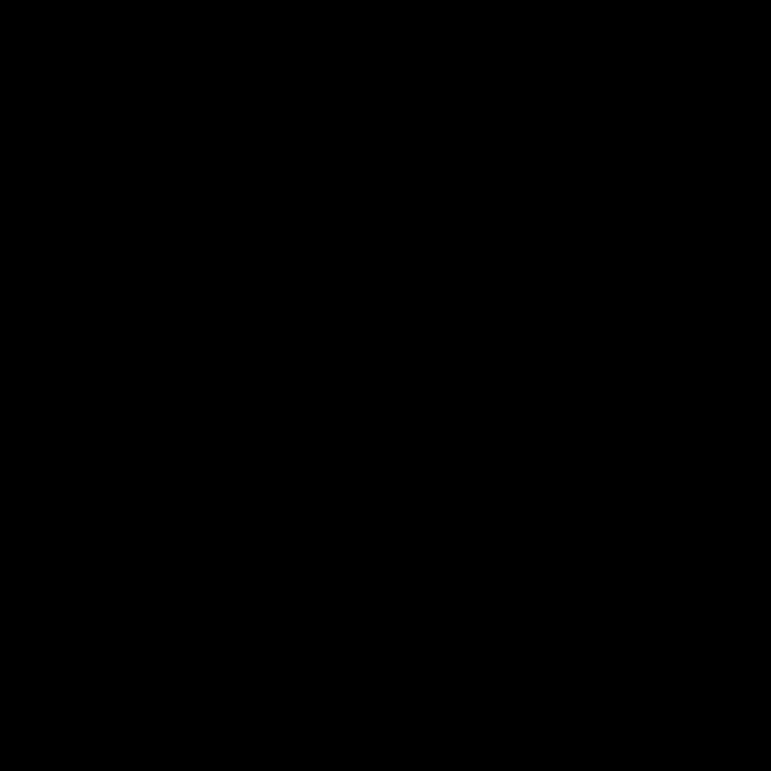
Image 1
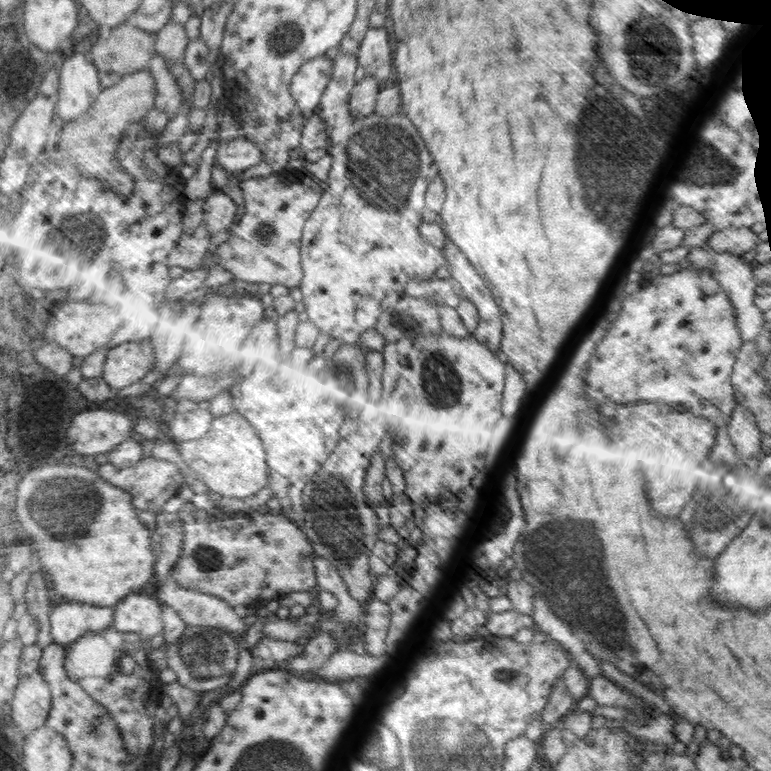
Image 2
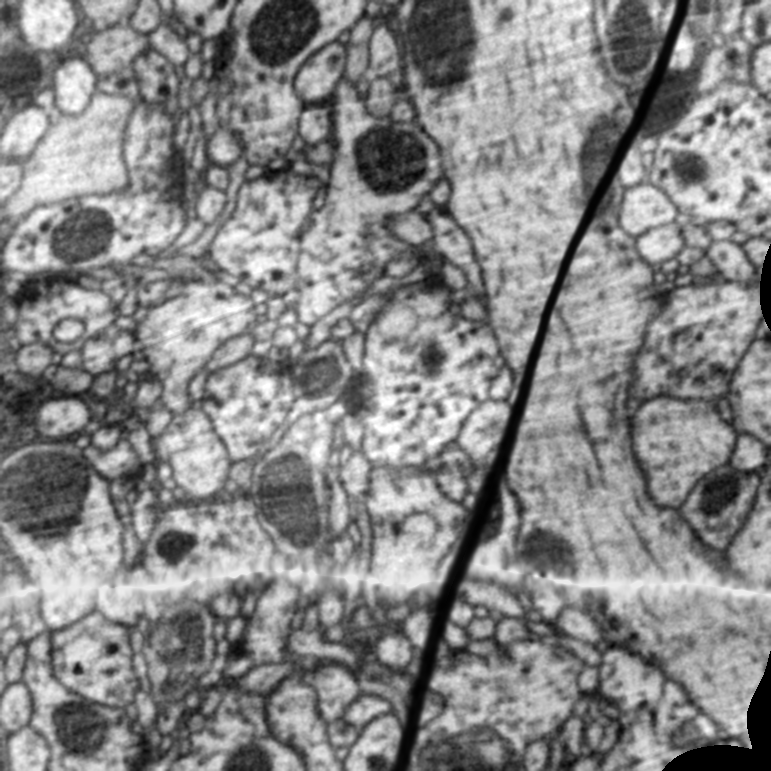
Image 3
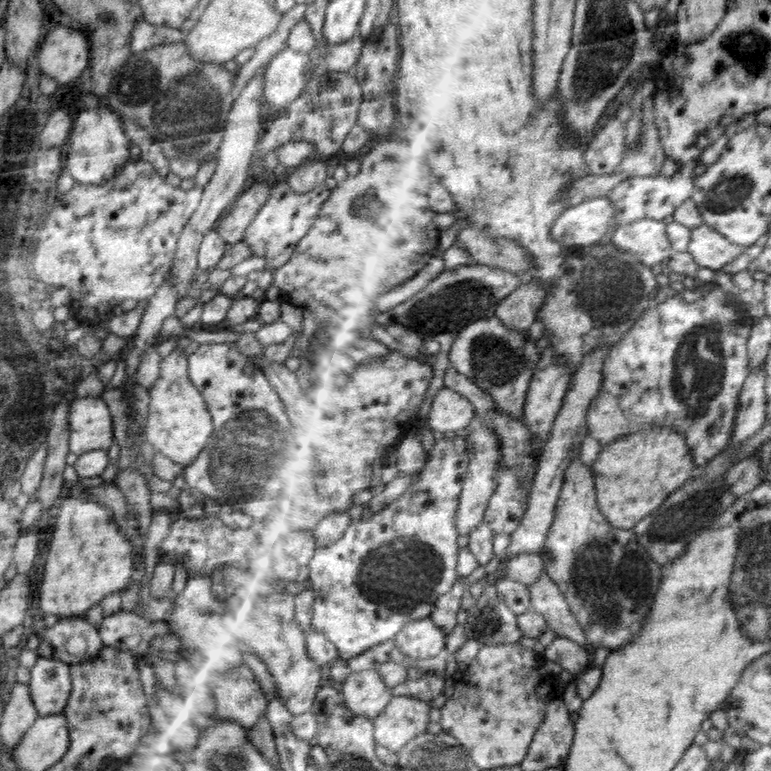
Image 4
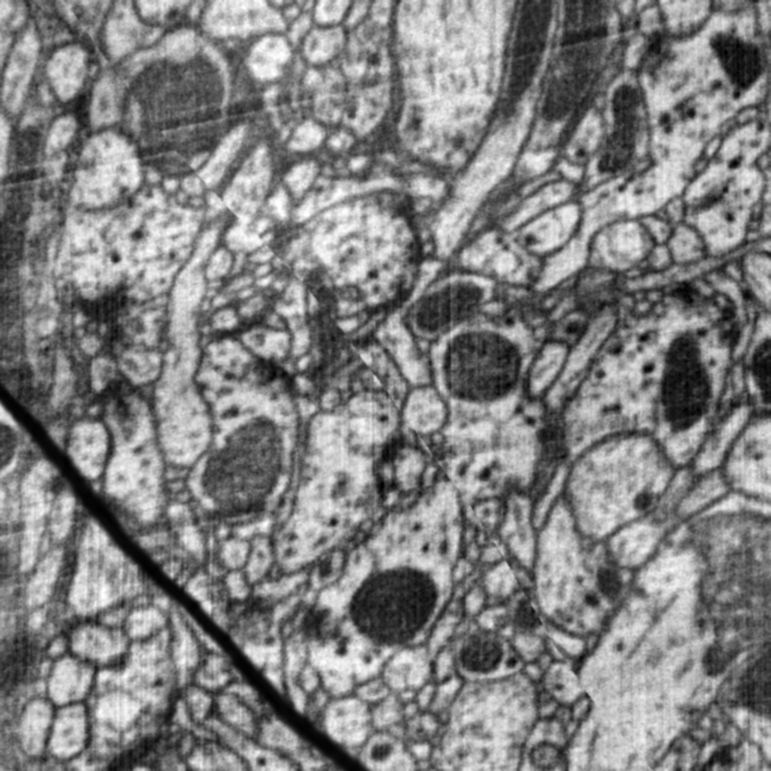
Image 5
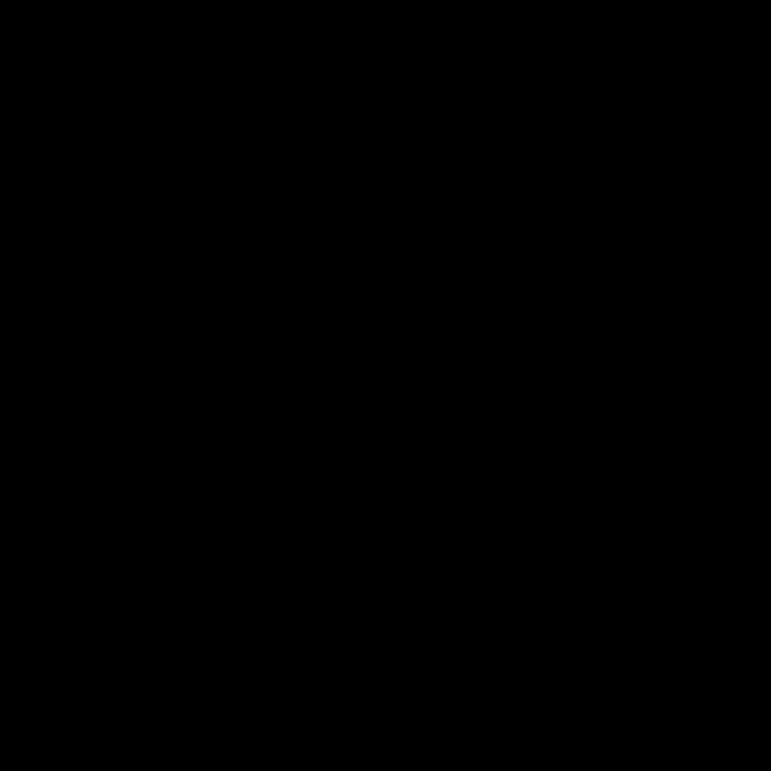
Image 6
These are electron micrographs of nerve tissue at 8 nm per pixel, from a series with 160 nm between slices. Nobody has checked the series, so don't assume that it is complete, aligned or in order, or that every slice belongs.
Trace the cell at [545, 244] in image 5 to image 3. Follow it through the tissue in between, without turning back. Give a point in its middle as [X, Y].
[644, 206]

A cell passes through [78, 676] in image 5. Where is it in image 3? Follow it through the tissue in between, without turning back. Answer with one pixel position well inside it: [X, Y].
[92, 745]

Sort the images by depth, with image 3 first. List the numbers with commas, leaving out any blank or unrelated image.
3, 2, 4, 5

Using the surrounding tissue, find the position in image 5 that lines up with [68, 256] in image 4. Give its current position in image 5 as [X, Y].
[73, 265]

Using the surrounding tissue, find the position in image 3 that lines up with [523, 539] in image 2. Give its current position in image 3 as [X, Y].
[514, 539]

